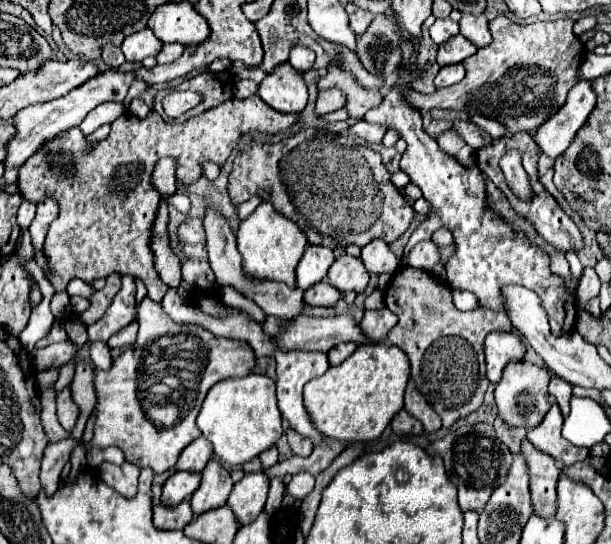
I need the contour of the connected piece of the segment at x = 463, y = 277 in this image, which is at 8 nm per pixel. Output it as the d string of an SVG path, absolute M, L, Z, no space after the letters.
M406 80L400 82L390 90L390 94L382 100L382 104L374 110L370 110L364 120L370 124L380 124L390 130L396 130L402 140L406 140L406 152L404 160L400 162L400 170L410 176L410 182L414 182L422 192L424 198L432 204L432 212L428 214L426 222L418 226L418 230L410 236L402 264L408 264L408 252L422 240L430 240L432 234L438 228L448 228L454 236L456 252L446 262L448 270L448 282L452 288L458 290L470 290L478 296L480 306L488 310L496 310L496 300L502 298L502 286L506 284L518 284L534 290L540 300L542 308L548 314L550 328L554 336L562 334L564 326L564 302L566 302L566 290L564 290L564 278L556 276L550 270L550 256L540 250L538 246L532 246L522 234L514 232L510 224L502 222L496 214L486 210L486 192L484 192L484 178L478 166L464 168L458 164L450 154L442 152L424 130L422 130L422 118L420 112L406 106L402 100L402 90L406 90Z

